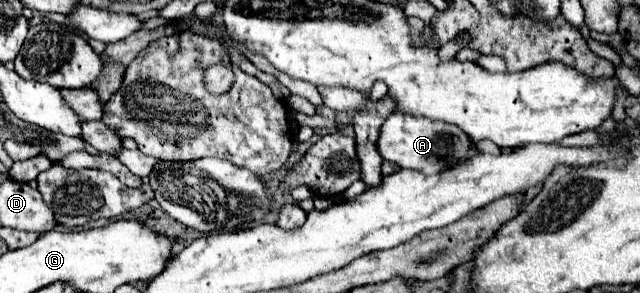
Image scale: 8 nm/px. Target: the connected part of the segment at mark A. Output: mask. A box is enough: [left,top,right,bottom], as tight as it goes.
[378,111,472,175]

